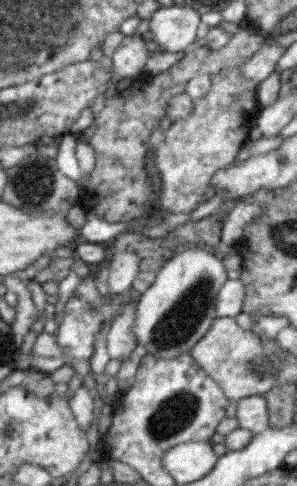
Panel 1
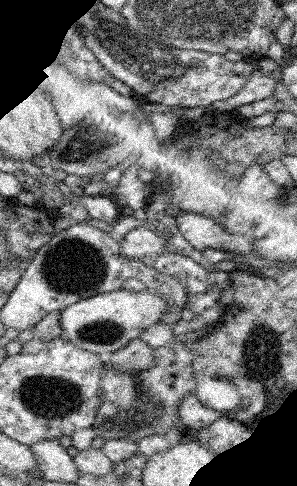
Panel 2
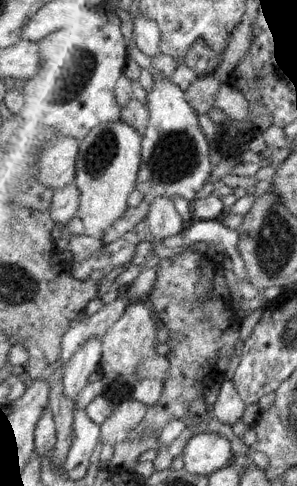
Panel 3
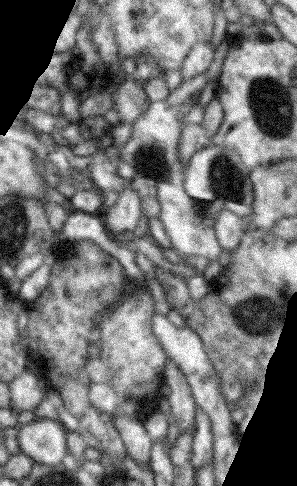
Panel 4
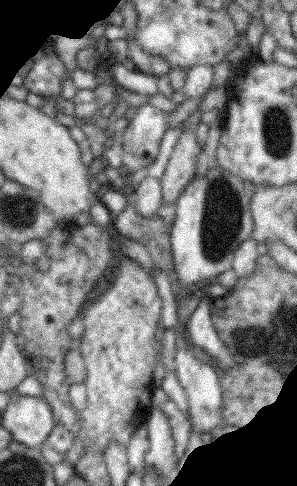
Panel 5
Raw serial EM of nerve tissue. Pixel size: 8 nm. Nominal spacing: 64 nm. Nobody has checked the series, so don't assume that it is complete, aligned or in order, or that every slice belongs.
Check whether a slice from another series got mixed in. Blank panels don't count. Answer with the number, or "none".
none

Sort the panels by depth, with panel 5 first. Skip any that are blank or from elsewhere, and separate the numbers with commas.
5, 1, 4, 3, 2

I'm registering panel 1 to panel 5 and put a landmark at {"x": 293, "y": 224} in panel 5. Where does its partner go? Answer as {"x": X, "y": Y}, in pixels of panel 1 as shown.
{"x": 246, "y": 353}

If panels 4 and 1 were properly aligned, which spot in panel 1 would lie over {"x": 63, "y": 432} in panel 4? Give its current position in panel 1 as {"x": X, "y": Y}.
{"x": 186, "y": 41}

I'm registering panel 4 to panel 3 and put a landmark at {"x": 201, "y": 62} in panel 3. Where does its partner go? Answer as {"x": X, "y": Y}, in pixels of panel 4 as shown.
{"x": 144, "y": 67}

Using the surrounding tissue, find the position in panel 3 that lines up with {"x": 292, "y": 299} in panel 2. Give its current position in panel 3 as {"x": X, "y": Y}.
{"x": 39, "y": 332}

